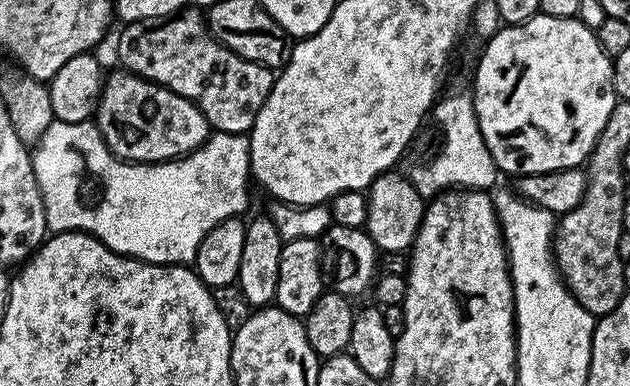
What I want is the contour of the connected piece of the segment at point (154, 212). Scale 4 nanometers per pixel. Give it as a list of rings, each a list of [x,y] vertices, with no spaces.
[[[54,119],[46,133],[31,152],[33,161],[33,173],[37,179],[37,185],[43,198],[45,207],[45,226],[50,233],[58,232],[87,232],[94,236],[96,240],[113,252],[118,252],[120,256],[132,256],[135,260],[144,260],[147,264],[180,264],[189,266],[194,263],[200,243],[203,242],[204,236],[220,223],[233,217],[240,217],[241,211],[249,204],[249,184],[251,188],[251,173],[249,171],[249,137],[245,134],[235,132],[214,131],[209,139],[197,148],[196,151],[182,156],[178,160],[167,160],[155,164],[138,164],[127,160],[118,160],[113,151],[105,144],[101,132],[98,131],[96,123],[86,122],[82,124],[67,124],[63,121]]]

